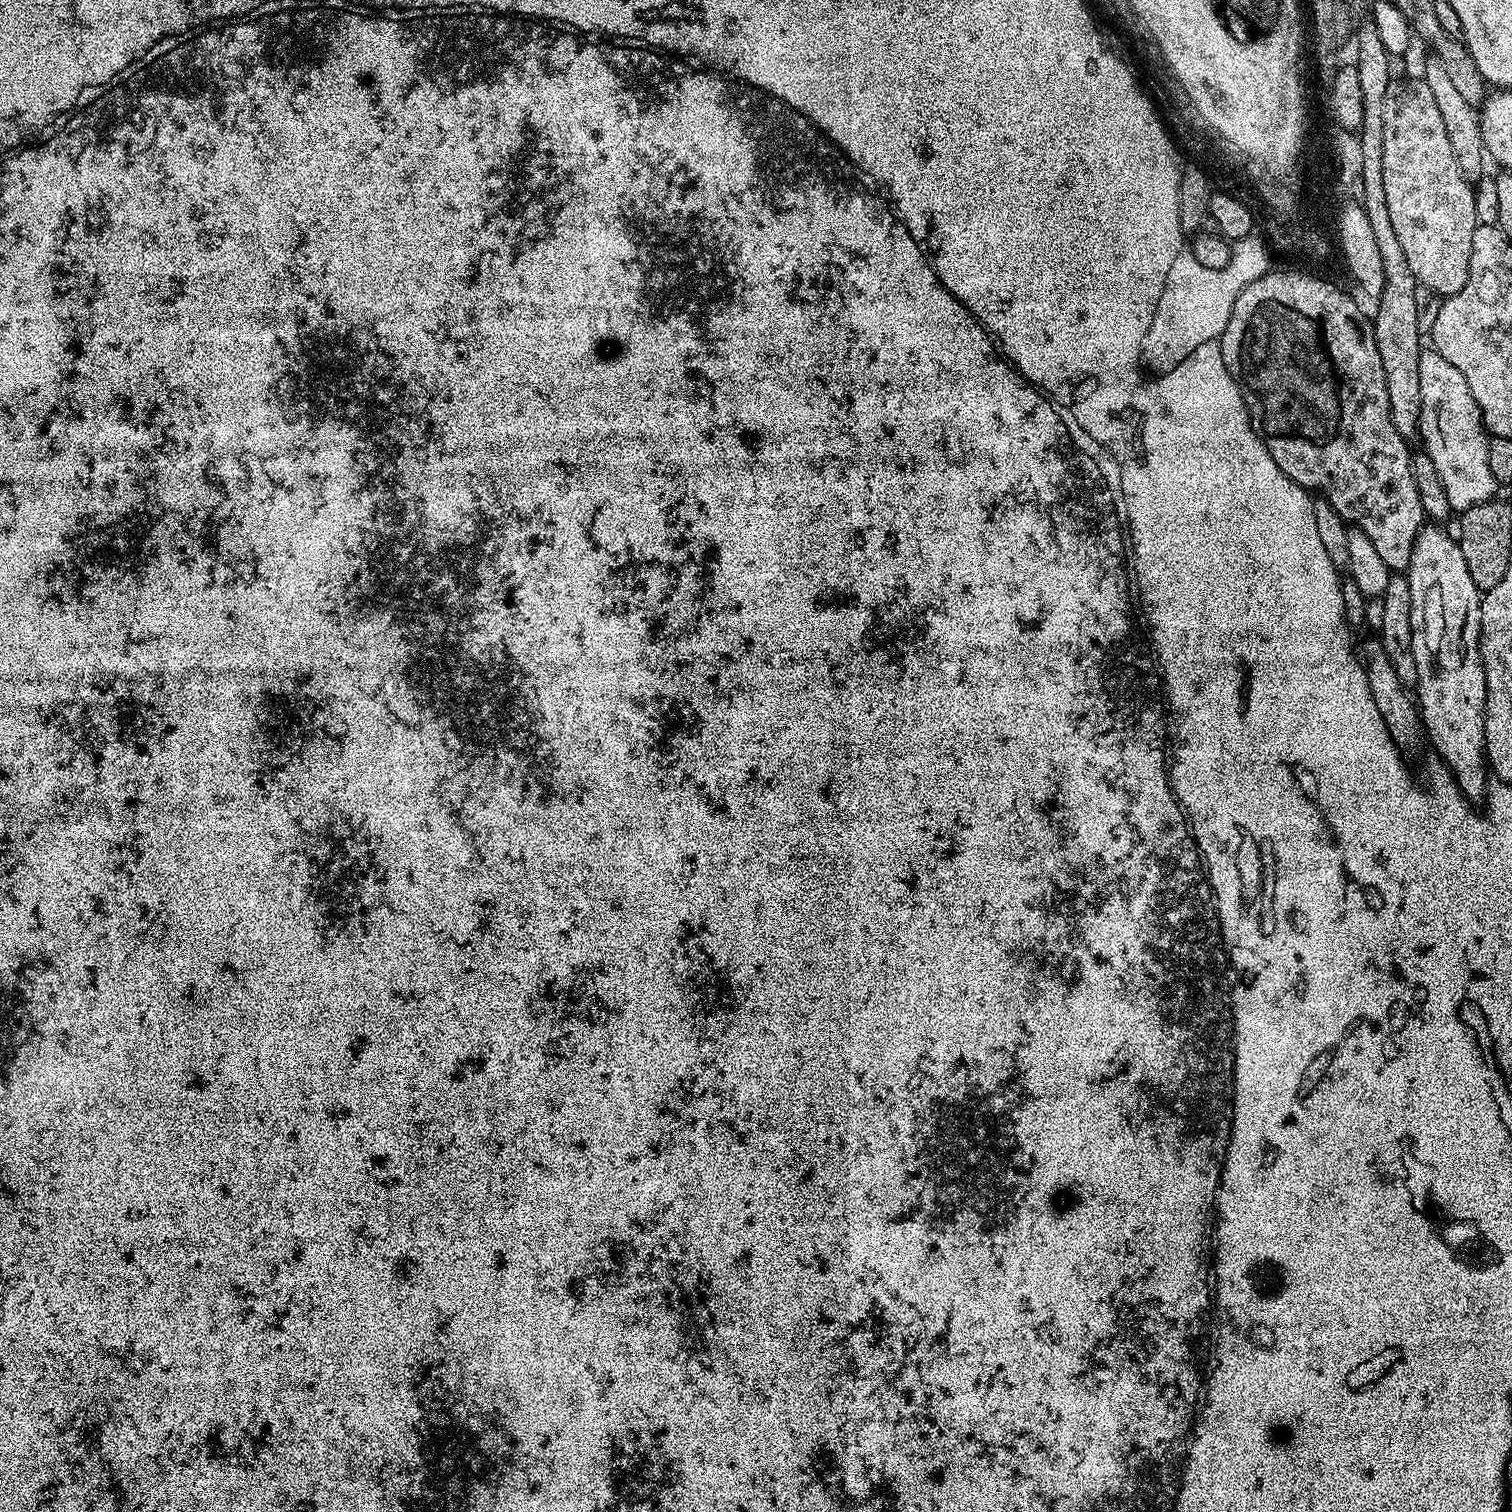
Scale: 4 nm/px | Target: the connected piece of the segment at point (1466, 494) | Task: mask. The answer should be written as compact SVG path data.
M1424 350L1418 358L1418 386L1422 386L1419 439L1424 440L1423 451L1428 453L1434 462L1434 470L1438 470L1442 477L1442 486L1446 489L1446 498L1450 498L1450 506L1457 513L1461 513L1470 506L1478 506L1478 502L1493 499L1497 495L1498 485L1490 472L1487 457L1489 434L1484 428L1478 402L1474 402L1474 394L1470 394L1470 385L1466 383L1466 378L1462 378L1461 372L1452 363L1446 362L1442 354L1434 350Z

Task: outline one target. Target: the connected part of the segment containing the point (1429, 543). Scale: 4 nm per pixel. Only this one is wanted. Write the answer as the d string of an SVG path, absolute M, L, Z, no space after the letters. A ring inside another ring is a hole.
M1425 526L1420 529L1414 542L1414 550L1406 569L1412 609L1412 649L1414 666L1418 666L1418 678L1414 696L1418 701L1420 720L1424 723L1427 739L1436 747L1443 767L1452 774L1460 793L1469 802L1483 801L1490 783L1490 769L1484 751L1484 707L1486 706L1486 674L1480 657L1480 601L1482 594L1466 570L1466 558L1462 558L1457 537L1443 532L1440 526Z

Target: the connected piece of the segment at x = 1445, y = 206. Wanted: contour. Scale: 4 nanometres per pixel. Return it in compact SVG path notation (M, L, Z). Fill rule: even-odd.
M1423 78L1416 80L1393 79L1386 90L1384 99L1384 145L1382 146L1382 179L1386 182L1386 206L1390 210L1390 222L1394 225L1394 234L1398 234L1398 243L1406 253L1406 262L1410 270L1414 270L1414 278L1417 285L1428 288L1441 298L1447 298L1458 294L1462 286L1466 286L1468 267L1470 266L1470 246L1474 242L1474 230L1476 229L1476 215L1474 214L1474 188L1462 174L1458 162L1454 158L1454 150L1450 150L1450 138L1446 134L1446 125L1442 123L1442 114L1438 105L1434 102L1434 94L1430 94L1430 86L1426 86Z

